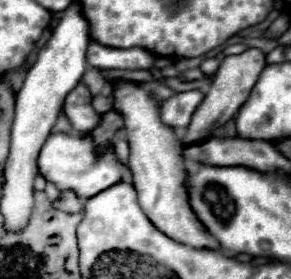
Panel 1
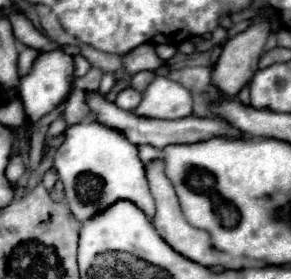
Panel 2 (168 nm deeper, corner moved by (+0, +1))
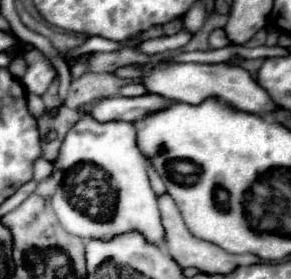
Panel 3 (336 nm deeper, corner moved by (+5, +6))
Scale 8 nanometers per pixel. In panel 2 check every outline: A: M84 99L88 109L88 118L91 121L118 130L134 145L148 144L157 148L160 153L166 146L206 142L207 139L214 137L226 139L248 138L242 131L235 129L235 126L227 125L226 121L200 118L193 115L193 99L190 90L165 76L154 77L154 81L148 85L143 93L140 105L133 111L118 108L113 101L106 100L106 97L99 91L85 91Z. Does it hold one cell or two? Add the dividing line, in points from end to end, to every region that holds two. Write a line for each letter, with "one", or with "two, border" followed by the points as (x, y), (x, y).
A: two, border (132, 111), (145, 117), (164, 119), (177, 119), (192, 115)

